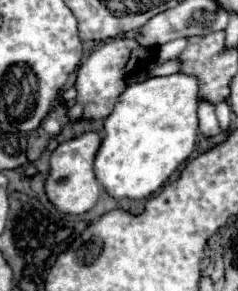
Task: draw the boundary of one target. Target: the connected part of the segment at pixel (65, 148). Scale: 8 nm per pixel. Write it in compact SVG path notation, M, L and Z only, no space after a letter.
M84 132L82 136L76 136L68 142L62 142L56 146L56 150L50 156L50 172L44 184L48 200L54 204L58 212L64 214L84 214L88 212L100 196L100 184L94 176L92 162L96 156L96 150L100 146L100 134L98 132Z

